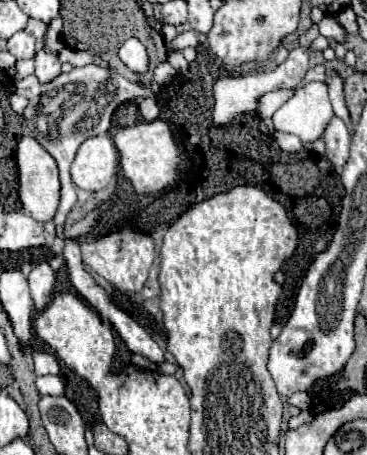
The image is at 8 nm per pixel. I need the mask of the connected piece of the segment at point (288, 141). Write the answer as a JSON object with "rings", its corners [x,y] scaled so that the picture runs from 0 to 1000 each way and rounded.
{"rings":[[[755,290],[749,308],[760,312],[766,330],[777,330],[777,334],[815,334],[826,325],[820,308],[809,299],[798,299],[798,295],[766,295],[766,290]]]}

